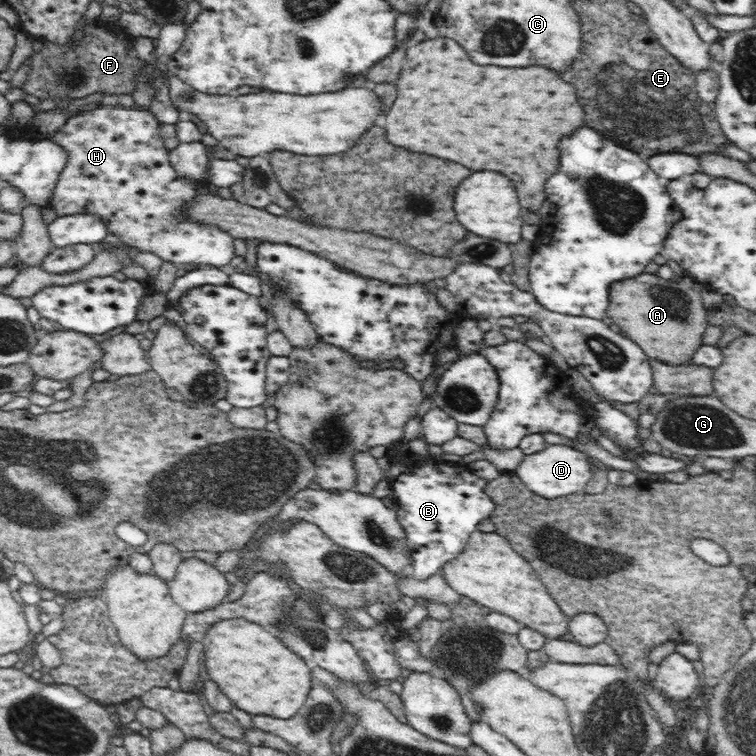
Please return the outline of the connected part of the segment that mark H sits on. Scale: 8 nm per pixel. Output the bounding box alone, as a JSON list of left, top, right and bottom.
[49,103,235,270]

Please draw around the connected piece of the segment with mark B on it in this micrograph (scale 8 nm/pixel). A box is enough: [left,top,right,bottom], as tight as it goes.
[390,415,493,581]

